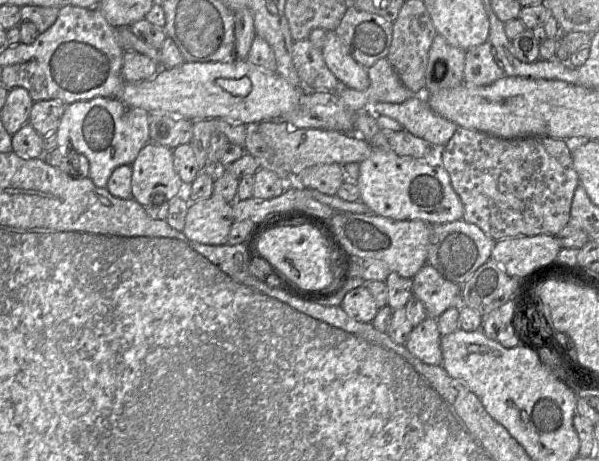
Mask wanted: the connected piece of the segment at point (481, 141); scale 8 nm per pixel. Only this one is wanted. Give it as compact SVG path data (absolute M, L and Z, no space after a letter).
M459 127L443 148L435 149L438 162L448 172L452 188L462 201L462 220L476 225L493 240L500 240L539 234L555 236L568 224L573 194L579 185L572 163L572 149L577 141L547 136L503 139Z

